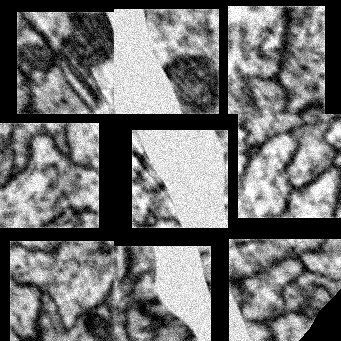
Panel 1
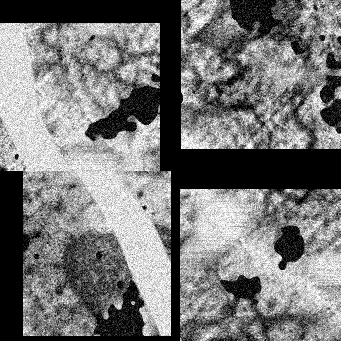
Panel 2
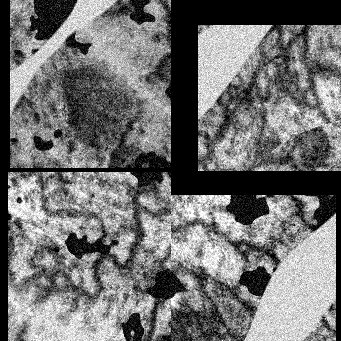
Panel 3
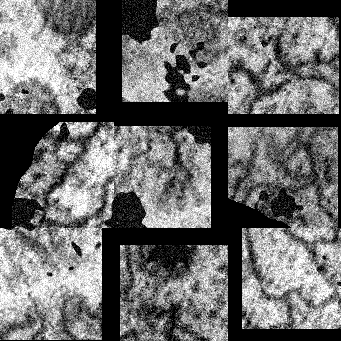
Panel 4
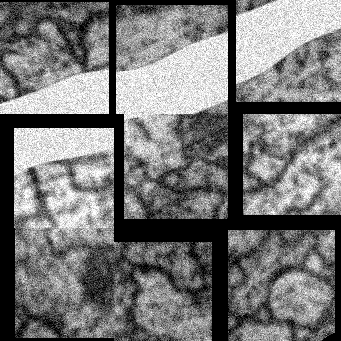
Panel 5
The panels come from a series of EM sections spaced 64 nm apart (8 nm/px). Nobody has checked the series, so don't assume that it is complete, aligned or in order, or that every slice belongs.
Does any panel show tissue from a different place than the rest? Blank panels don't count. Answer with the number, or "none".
none

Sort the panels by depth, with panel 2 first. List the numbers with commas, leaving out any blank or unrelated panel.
2, 4, 1, 3, 5

